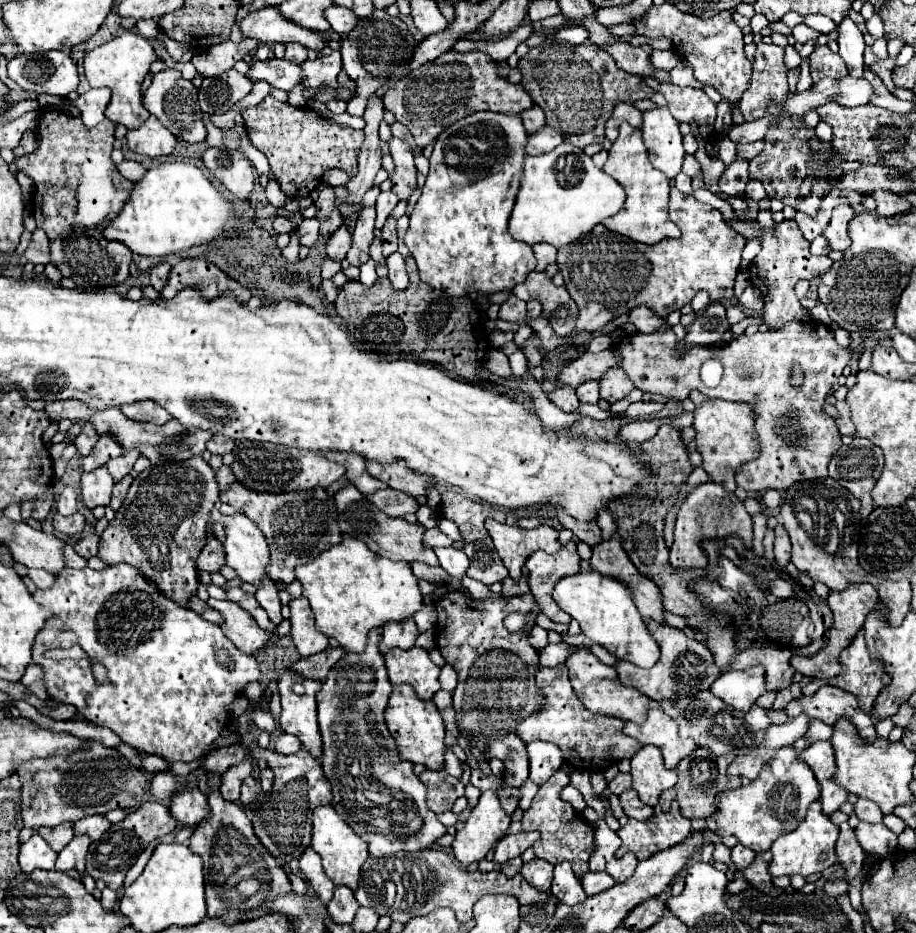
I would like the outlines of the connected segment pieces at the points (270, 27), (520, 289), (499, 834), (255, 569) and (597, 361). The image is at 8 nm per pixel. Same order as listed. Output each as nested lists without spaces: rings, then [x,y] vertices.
[[[264,7],[258,11],[250,11],[242,23],[240,29],[244,37],[254,37],[260,43],[290,43],[296,41],[308,49],[320,51],[326,41],[326,33],[316,33],[302,29],[290,21],[286,21],[282,15],[278,15],[276,7]]]
[[[532,271],[524,283],[516,285],[512,291],[518,299],[538,299],[542,303],[542,313],[550,321],[556,335],[564,337],[574,331],[578,307],[568,295],[566,287],[556,287],[544,271]]]
[[[484,791],[464,827],[456,831],[452,849],[462,865],[482,861],[486,853],[508,833],[510,815],[502,809],[496,791]]]
[[[212,509],[208,525],[224,527],[224,557],[238,577],[246,583],[258,585],[266,575],[264,567],[268,563],[268,543],[246,515],[224,515],[218,509]]]
[[[604,349],[600,353],[586,351],[578,359],[574,359],[570,365],[564,367],[564,371],[558,375],[558,385],[570,385],[578,387],[584,381],[600,381],[602,373],[608,369],[620,365],[620,355],[616,349]]]

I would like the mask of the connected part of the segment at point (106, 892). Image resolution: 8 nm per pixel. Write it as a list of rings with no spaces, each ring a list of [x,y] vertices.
[[[106,887],[101,892],[101,898],[100,898],[101,904],[106,910],[113,910],[114,907],[117,904],[118,898],[117,893],[108,887]]]

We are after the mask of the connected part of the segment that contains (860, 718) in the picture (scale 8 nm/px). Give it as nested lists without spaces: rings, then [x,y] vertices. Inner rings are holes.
[[[822,685],[810,697],[802,695],[798,699],[792,699],[784,711],[788,717],[796,717],[804,711],[808,717],[820,719],[828,725],[834,725],[838,719],[848,717],[858,727],[862,739],[874,741],[874,737],[876,737],[874,723],[872,723],[870,715],[860,709],[858,699],[834,685]]]

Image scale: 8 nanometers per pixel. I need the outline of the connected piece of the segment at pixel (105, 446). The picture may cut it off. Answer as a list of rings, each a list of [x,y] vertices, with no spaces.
[[[108,431],[108,433],[102,433],[100,439],[98,439],[98,443],[94,445],[92,453],[82,459],[82,469],[84,469],[84,471],[92,471],[92,469],[96,469],[96,467],[102,467],[102,465],[106,465],[110,459],[120,457],[122,453],[124,453],[124,447],[116,441],[116,437],[114,437],[110,431]]]

